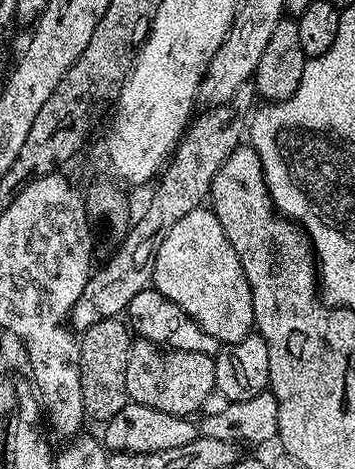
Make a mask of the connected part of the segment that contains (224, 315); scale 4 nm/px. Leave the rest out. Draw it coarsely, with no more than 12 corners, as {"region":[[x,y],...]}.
{"region":[[195,207],[151,286],[221,345],[254,331],[242,261]]}

